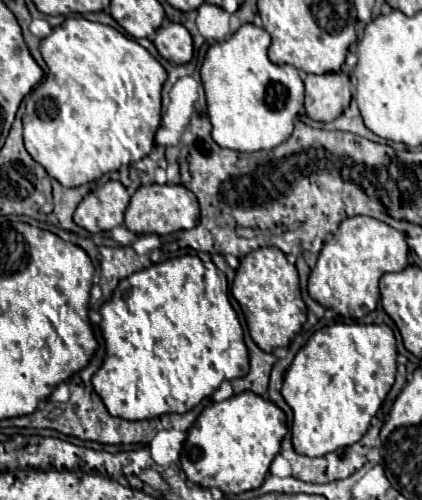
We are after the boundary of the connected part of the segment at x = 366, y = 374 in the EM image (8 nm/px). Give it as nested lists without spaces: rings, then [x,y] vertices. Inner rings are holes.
[[[331,324],[317,330],[309,342],[297,352],[295,360],[291,362],[281,394],[289,408],[293,410],[293,424],[291,424],[291,440],[293,448],[305,456],[321,456],[341,446],[351,446],[353,442],[361,440],[367,432],[371,418],[381,408],[385,396],[389,394],[395,382],[395,336],[387,324]]]

